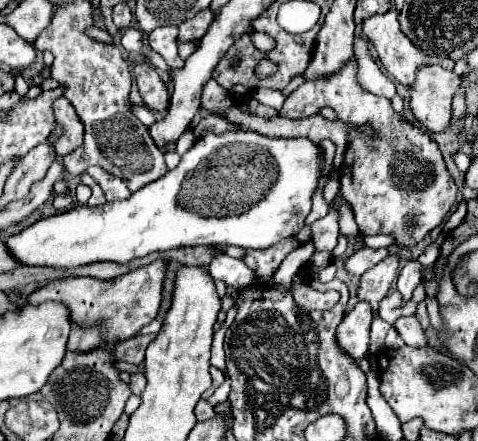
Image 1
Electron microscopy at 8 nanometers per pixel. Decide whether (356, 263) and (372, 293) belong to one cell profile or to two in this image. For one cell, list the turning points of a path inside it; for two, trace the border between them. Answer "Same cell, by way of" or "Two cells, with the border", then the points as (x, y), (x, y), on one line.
Two cells, with the border (360, 277), (368, 270), (372, 270), (373, 266), (376, 266), (379, 262), (390, 256)

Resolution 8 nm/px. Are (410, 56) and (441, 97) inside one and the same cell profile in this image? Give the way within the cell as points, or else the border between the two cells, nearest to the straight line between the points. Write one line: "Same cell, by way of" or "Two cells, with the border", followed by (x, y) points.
Two cells, with the border (411, 89), (415, 85), (417, 72), (420, 67), (439, 65), (447, 70), (453, 69)

